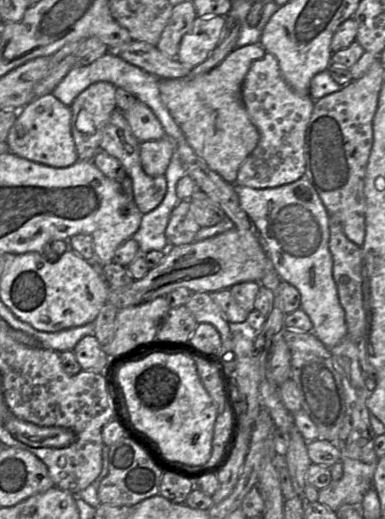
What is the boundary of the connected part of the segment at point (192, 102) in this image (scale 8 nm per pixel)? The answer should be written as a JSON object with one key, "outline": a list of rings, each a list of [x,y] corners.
{"outline":[[[260,44],[236,47],[207,73],[196,77],[159,80],[161,100],[188,144],[210,170],[230,184],[236,182],[241,164],[259,141],[259,132],[242,101],[242,84],[252,63],[265,53]]]}

